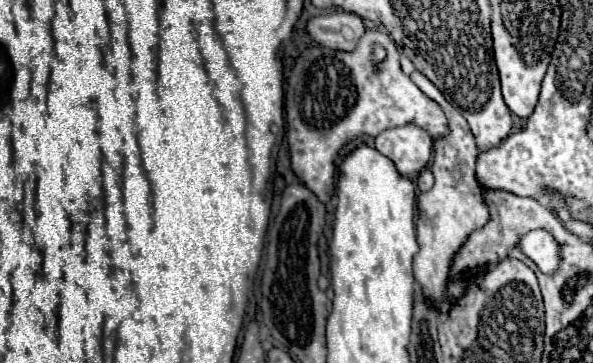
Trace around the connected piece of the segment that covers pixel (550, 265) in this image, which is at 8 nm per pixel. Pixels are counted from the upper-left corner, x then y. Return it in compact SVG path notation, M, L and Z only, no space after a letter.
M532 230L520 240L518 246L542 272L550 274L558 268L560 246L550 234L546 234L546 230Z

